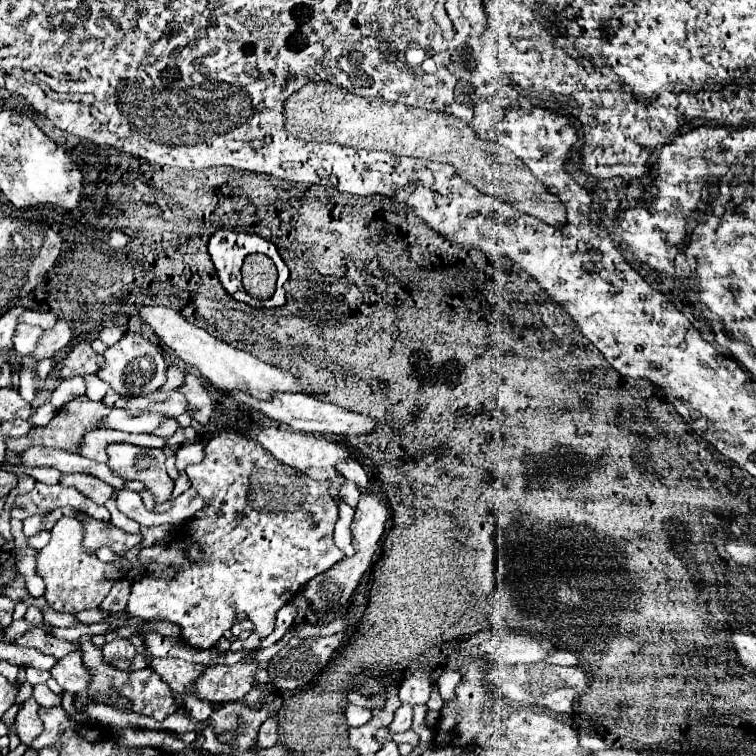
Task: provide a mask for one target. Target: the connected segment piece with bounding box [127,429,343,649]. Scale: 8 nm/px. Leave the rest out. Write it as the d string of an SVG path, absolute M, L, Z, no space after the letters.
M229 429L209 439L203 461L189 465L185 473L191 487L205 501L205 507L181 529L187 559L175 567L177 573L171 579L141 575L133 581L127 611L131 617L175 623L181 629L181 641L197 649L211 649L221 635L231 629L239 611L249 615L255 623L255 633L265 639L273 633L277 611L289 603L307 581L343 559L343 553L333 543L337 501L327 493L327 485L319 485L319 481L309 479L309 475L279 463L269 451L263 451L259 443Z

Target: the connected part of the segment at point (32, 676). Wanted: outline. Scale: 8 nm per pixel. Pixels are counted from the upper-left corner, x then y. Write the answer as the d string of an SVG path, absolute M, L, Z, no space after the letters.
M27 667L27 683L29 685L37 685L37 683L45 683L49 679L49 671L39 671L35 667Z

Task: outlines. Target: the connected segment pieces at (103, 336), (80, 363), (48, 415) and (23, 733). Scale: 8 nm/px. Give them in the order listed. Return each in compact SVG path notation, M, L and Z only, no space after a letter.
M105 327L101 333L99 333L99 339L107 345L115 345L119 339L123 337L123 331L119 327Z
M77 343L69 357L63 363L61 377L73 377L73 375L85 375L85 373L97 373L103 367L103 357L97 355L89 343Z
M41 403L35 411L33 411L33 415L31 415L31 419L29 419L29 423L33 425L33 427L39 427L39 425L47 425L53 417L57 415L57 409L51 405L51 403Z
M27 699L21 703L19 713L15 717L17 735L25 747L31 747L33 739L39 735L39 731L43 731L43 723L37 715L37 709L39 709L39 705L35 703L35 699Z

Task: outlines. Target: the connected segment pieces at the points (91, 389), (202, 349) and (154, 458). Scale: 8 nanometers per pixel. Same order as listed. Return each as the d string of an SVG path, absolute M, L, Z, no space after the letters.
M95 374L84 376L86 385L86 396L92 401L102 401L110 386L103 382Z
M141 307L141 309L145 313L141 317L141 321L153 329L153 333L159 337L159 341L165 347L169 347L171 351L175 351L175 355L181 361L185 361L189 367L197 369L201 373L201 377L205 377L215 387L241 389L257 399L271 399L271 395L277 391L291 391L291 393L301 391L299 381L291 373L287 373L279 367L273 367L273 365L265 365L251 353L235 349L235 347L215 339L205 329L199 329L195 323L185 323L185 317L181 317L179 311L173 311L169 307Z
M111 443L107 447L109 469L127 479L141 481L151 491L155 503L165 503L173 491L173 481L165 471L163 449L145 449L131 443Z

